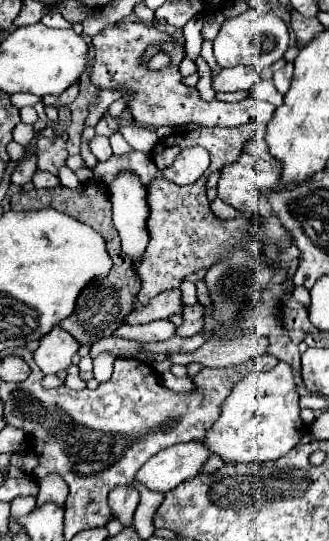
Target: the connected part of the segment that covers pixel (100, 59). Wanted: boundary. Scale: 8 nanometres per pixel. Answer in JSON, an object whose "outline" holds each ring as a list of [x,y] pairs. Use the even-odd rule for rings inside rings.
{"outline":[[[117,23],[105,27],[99,35],[93,37],[95,47],[95,61],[91,71],[91,81],[99,85],[101,89],[113,89],[119,87],[121,91],[133,89],[135,99],[129,103],[129,109],[133,113],[133,119],[141,125],[149,127],[161,127],[161,125],[183,125],[183,123],[197,123],[197,125],[217,125],[217,127],[235,127],[243,123],[261,123],[265,125],[275,107],[265,101],[257,101],[253,97],[247,97],[237,103],[223,103],[223,101],[203,101],[199,97],[199,91],[195,87],[185,87],[179,73],[179,63],[183,59],[183,47],[177,45],[169,35],[157,31],[151,23]],[[149,43],[161,43],[161,49],[171,55],[173,65],[165,67],[161,71],[149,71],[145,65],[139,63],[145,47]]]}

